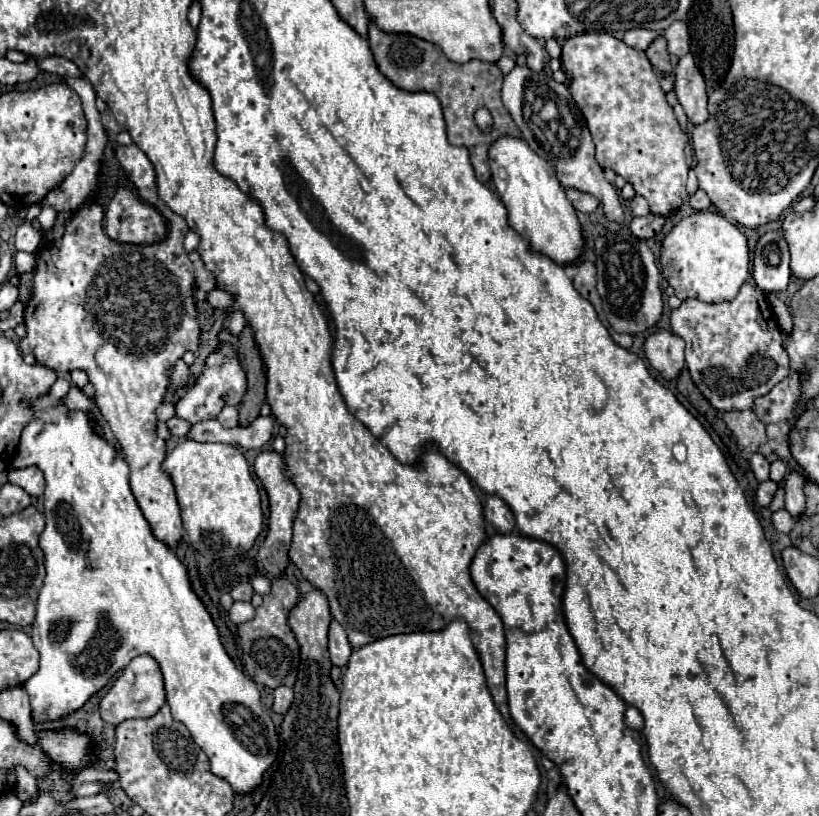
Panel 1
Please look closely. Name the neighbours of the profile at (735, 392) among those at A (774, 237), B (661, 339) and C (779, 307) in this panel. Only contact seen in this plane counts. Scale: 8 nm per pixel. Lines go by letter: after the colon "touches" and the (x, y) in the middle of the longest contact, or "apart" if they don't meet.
A: touches (760, 289)
B: touches (684, 346)
C: touches (774, 316)

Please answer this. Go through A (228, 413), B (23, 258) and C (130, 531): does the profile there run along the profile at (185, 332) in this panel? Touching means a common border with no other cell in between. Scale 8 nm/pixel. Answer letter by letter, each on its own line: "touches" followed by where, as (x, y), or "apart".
A: apart
B: touches (34, 263)
C: touches (140, 507)

